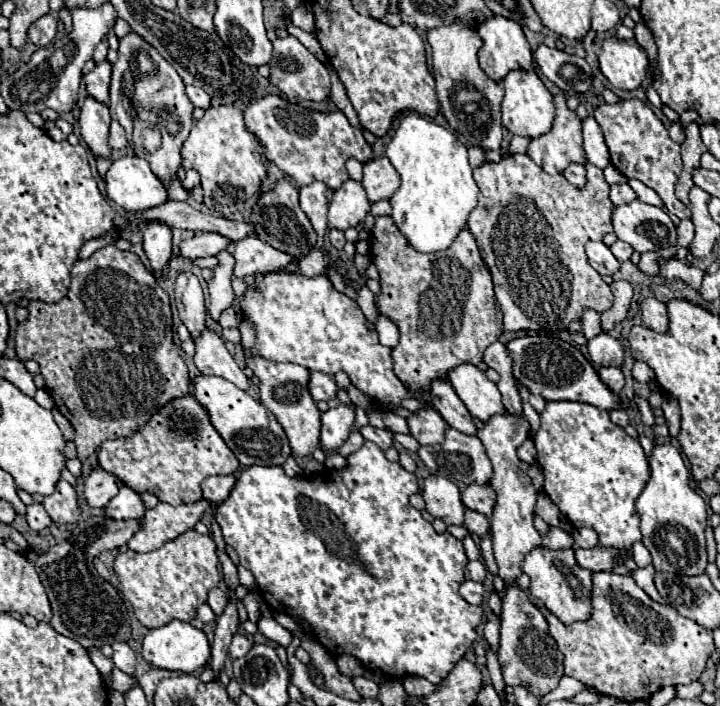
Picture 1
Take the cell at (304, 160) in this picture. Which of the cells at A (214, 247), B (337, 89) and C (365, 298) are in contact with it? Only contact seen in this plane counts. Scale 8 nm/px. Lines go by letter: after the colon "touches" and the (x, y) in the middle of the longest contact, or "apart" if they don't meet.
A: apart
B: touches (347, 119)
C: apart

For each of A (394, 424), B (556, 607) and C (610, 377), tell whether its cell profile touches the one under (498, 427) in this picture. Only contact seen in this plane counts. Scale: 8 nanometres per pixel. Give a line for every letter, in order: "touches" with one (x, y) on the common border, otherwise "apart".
A: apart
B: touches (542, 546)
C: apart

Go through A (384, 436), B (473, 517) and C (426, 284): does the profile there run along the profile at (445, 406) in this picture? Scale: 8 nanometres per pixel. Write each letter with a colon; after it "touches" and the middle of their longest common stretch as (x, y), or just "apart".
A: apart
B: apart
C: touches (435, 378)

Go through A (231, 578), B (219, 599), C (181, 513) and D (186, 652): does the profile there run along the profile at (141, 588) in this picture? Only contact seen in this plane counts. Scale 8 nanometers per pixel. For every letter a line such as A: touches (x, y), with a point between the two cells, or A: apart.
A: touches (218, 562)
B: touches (208, 592)
C: touches (161, 545)
D: touches (169, 622)

